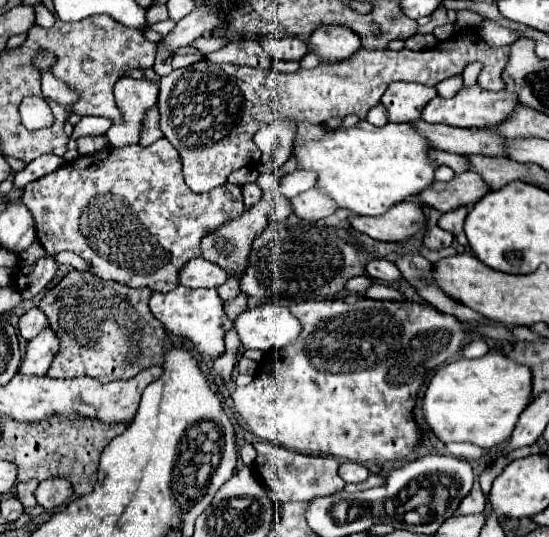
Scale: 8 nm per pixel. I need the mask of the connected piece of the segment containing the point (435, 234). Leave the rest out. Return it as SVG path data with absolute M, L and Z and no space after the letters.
M438 226L428 228L426 234L424 234L424 246L426 246L428 250L442 250L442 248L450 246L452 240L454 240L454 236L448 234L446 230L438 228Z

